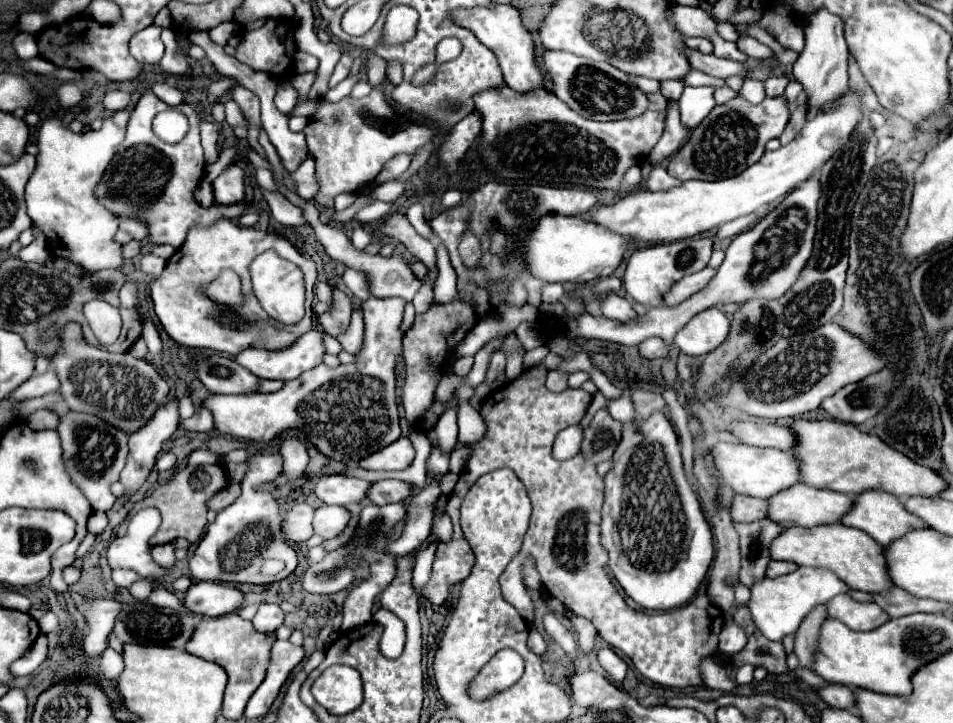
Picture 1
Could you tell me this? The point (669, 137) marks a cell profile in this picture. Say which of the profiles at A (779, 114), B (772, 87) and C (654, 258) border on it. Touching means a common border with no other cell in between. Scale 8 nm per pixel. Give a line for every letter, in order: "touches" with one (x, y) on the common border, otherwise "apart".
A: touches (683, 145)
B: apart
C: apart

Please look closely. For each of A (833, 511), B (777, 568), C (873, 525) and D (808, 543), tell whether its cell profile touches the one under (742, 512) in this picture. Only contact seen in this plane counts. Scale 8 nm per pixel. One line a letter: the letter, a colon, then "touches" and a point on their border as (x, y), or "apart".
A: touches (767, 508)
B: apart
C: apart
D: apart

